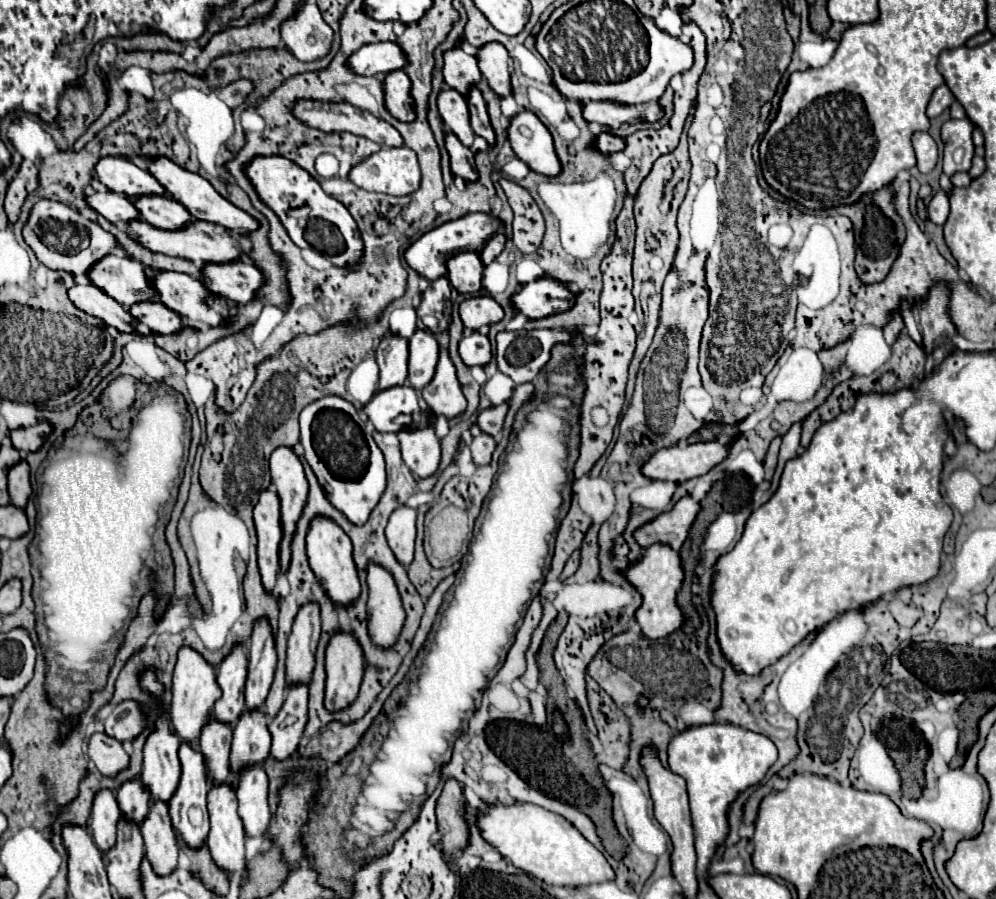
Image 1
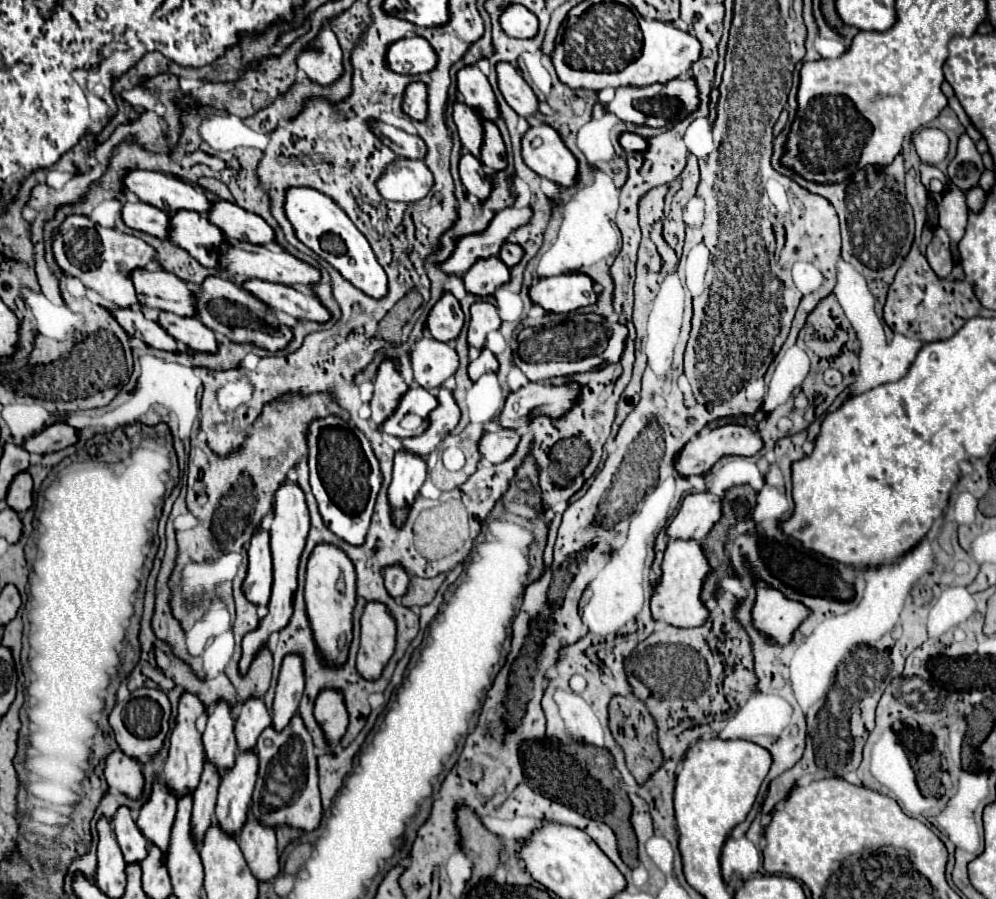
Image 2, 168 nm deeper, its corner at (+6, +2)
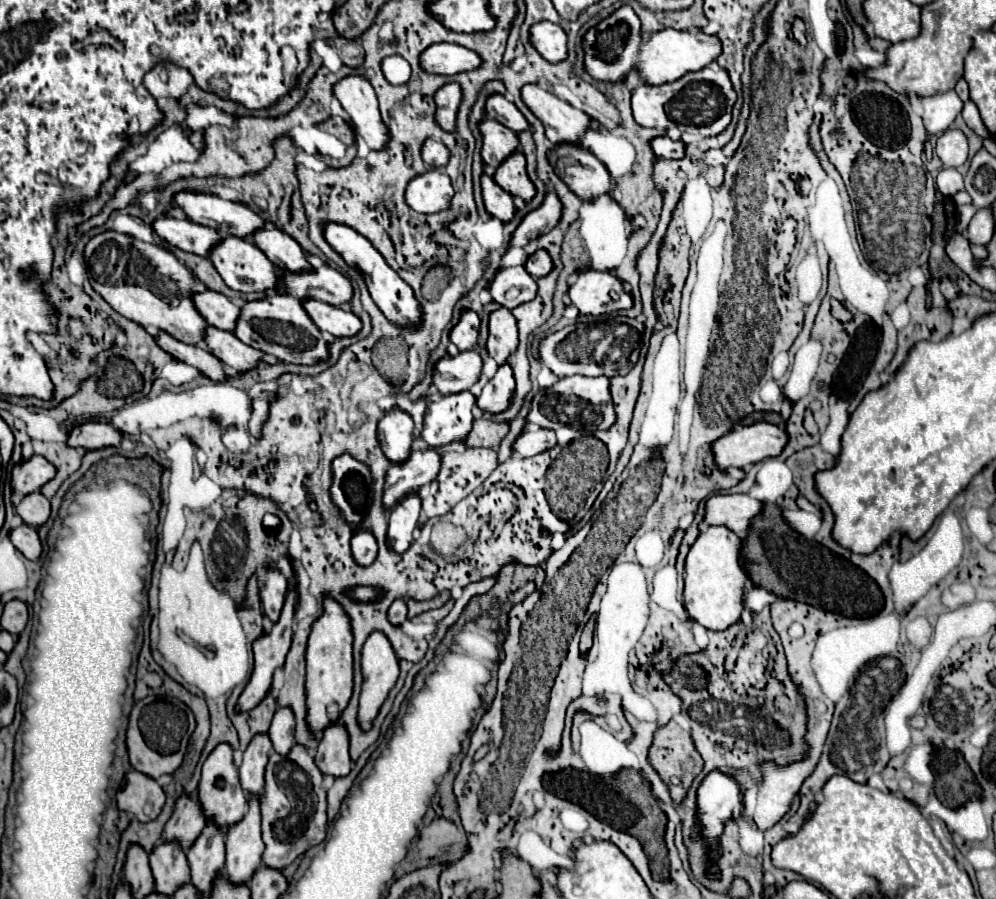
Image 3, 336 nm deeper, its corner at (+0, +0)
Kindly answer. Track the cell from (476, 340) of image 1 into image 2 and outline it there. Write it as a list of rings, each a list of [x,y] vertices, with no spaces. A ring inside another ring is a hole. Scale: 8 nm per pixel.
[[[484,348],[480,352],[480,356],[470,362],[468,374],[470,374],[470,380],[476,382],[482,374],[488,374],[488,372],[498,372],[498,360],[496,360],[496,356],[488,348]]]

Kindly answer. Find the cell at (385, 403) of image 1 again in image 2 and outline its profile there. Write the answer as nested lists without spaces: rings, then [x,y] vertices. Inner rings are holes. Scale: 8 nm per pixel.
[[[422,386],[410,388],[402,396],[402,406],[382,424],[382,432],[398,436],[398,438],[408,438],[410,434],[418,434],[420,430],[420,418],[422,424],[428,422],[428,414],[438,406],[438,398],[434,398],[432,392],[424,390]]]

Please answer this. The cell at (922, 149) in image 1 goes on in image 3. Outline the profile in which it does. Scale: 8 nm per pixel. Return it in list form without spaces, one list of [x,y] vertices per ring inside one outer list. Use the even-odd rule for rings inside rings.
[[[948,130],[936,140],[936,154],[944,166],[956,168],[968,160],[968,140],[960,130]]]

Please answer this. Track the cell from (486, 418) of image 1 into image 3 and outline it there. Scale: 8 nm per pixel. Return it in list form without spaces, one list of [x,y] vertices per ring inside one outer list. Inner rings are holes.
[[[606,376],[560,378],[546,392],[538,392],[532,398],[532,406],[526,414],[526,422],[538,424],[540,428],[548,428],[548,430],[558,430],[562,426],[570,426],[574,430],[586,430],[586,432],[608,430],[616,422],[612,398],[610,398],[610,392],[608,392],[608,378]]]

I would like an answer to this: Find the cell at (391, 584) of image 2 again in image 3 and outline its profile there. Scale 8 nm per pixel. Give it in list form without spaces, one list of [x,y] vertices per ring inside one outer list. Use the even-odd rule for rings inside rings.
[[[396,598],[388,610],[388,620],[392,624],[402,624],[406,620],[406,614],[408,614],[408,604],[406,604],[406,598]]]

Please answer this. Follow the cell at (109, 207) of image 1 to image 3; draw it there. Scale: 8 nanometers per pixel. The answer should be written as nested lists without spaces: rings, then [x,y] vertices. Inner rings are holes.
[[[168,216],[156,218],[152,222],[152,230],[170,246],[200,256],[206,256],[208,250],[220,242],[220,234],[216,230],[190,220],[178,220]]]

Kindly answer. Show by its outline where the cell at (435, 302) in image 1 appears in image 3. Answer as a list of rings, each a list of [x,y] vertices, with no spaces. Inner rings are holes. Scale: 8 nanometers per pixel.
[[[462,310],[460,320],[456,326],[450,330],[450,342],[458,346],[458,350],[468,350],[476,344],[478,340],[478,328],[480,328],[480,318],[474,310]]]

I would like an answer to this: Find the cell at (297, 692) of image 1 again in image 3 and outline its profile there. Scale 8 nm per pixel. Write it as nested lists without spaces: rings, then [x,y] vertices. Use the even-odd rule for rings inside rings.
[[[294,744],[288,756],[270,754],[266,766],[262,808],[262,840],[266,844],[262,862],[270,868],[282,870],[296,856],[326,838],[326,790],[322,788],[322,772],[316,768],[306,746]]]

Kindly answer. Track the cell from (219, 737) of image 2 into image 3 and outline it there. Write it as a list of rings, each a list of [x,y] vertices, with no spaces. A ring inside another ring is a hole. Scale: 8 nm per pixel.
[[[220,742],[210,756],[206,758],[204,766],[202,766],[202,778],[198,784],[198,800],[202,802],[204,808],[204,816],[206,818],[214,818],[218,826],[226,828],[234,822],[238,822],[244,812],[246,812],[246,792],[244,788],[240,788],[240,778],[238,778],[238,770],[232,758],[232,746],[228,742]]]

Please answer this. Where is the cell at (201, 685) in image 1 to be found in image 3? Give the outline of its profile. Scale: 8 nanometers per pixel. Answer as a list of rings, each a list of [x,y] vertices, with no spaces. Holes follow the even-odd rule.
[[[184,792],[174,802],[172,816],[164,826],[164,840],[178,840],[184,846],[184,850],[188,850],[200,834],[200,830],[204,828],[204,824],[206,820],[204,812],[200,812],[200,800]]]

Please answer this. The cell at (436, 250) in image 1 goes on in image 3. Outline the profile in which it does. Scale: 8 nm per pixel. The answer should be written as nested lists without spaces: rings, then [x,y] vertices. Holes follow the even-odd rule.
[[[548,190],[542,204],[536,210],[528,212],[520,220],[518,228],[514,230],[514,234],[510,238],[510,248],[526,246],[530,240],[550,232],[556,226],[558,218],[560,218],[560,210],[562,210],[562,204],[560,204],[558,196],[552,190]]]

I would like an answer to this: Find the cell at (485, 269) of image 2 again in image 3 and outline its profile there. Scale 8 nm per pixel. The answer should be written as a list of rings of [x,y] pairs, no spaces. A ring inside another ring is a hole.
[[[524,266],[504,268],[496,272],[492,282],[488,284],[488,292],[494,302],[506,308],[514,308],[536,296],[536,282],[524,270]]]

